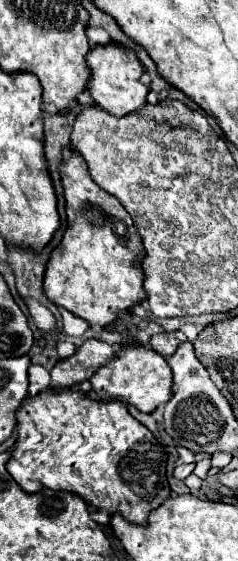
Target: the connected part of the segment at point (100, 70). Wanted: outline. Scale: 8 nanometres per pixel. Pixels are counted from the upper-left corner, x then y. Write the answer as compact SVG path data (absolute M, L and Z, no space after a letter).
M105 44L105 46L95 46L87 54L87 64L91 68L91 78L87 82L87 90L95 104L109 112L111 116L127 116L129 112L135 112L147 104L147 88L139 82L143 74L143 64L139 62L137 56L131 54L131 50L119 46L119 44Z

